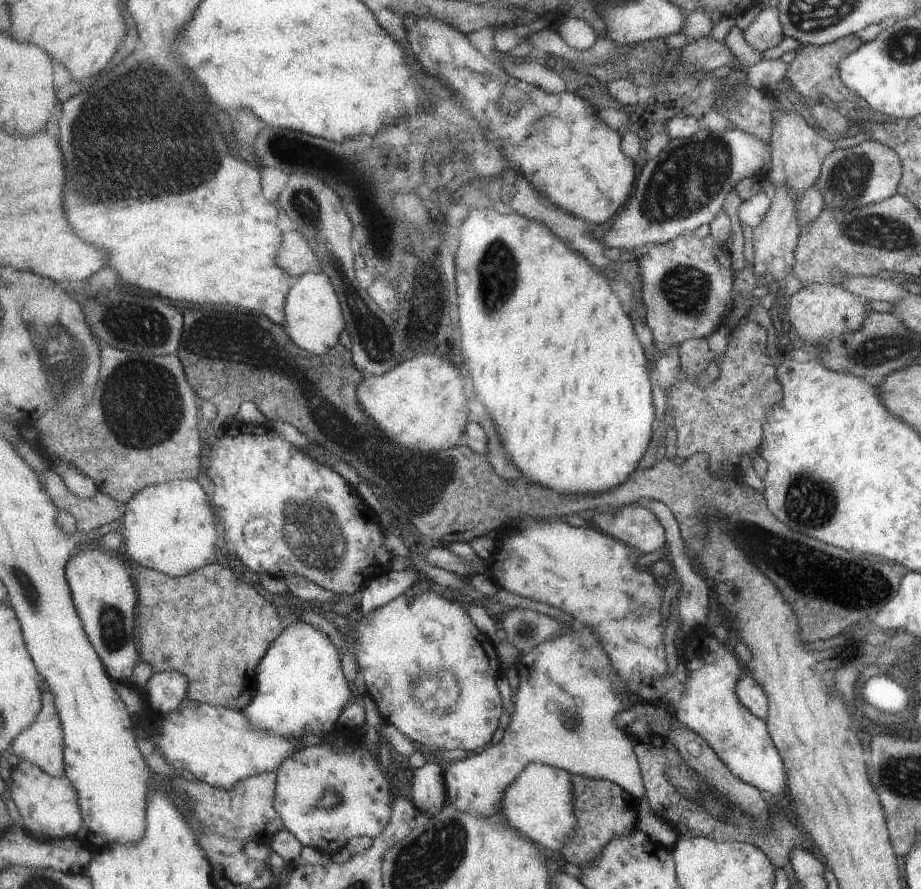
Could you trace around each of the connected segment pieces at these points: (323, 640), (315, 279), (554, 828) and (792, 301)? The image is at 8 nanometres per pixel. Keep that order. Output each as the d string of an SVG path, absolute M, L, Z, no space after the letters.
M306 622L293 623L287 628L286 633L273 643L260 666L259 694L254 698L253 704L244 711L249 716L249 722L257 729L276 731L286 737L296 737L298 740L312 735L323 739L330 737L336 730L342 712L357 697L355 688L344 674L342 658L343 653L338 650L338 646L332 642L328 634Z
M324 272L297 278L287 305L286 332L298 347L318 357L328 355L340 345L340 336L346 330L345 311L333 279Z
M543 763L531 764L507 791L505 814L501 818L528 835L536 844L541 843L560 853L578 829L575 788L573 775L569 771Z
M812 283L802 287L787 299L786 312L792 325L792 331L797 337L818 345L843 335L846 332L854 332L862 328L864 318L871 313L869 300L852 296L838 285L830 283Z

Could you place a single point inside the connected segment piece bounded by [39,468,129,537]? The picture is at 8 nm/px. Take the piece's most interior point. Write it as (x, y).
(90, 514)

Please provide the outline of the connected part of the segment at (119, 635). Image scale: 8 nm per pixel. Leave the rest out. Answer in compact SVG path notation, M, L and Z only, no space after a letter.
M106 549L86 550L73 556L67 574L74 601L85 624L86 633L106 666L109 676L128 685L142 658L136 644L136 606L138 594L130 570L120 558L108 556Z

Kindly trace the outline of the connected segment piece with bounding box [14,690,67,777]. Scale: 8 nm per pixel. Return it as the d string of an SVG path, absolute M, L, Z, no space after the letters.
M46 690L45 706L38 721L16 738L14 750L50 775L58 777L66 773L65 728L53 691Z

